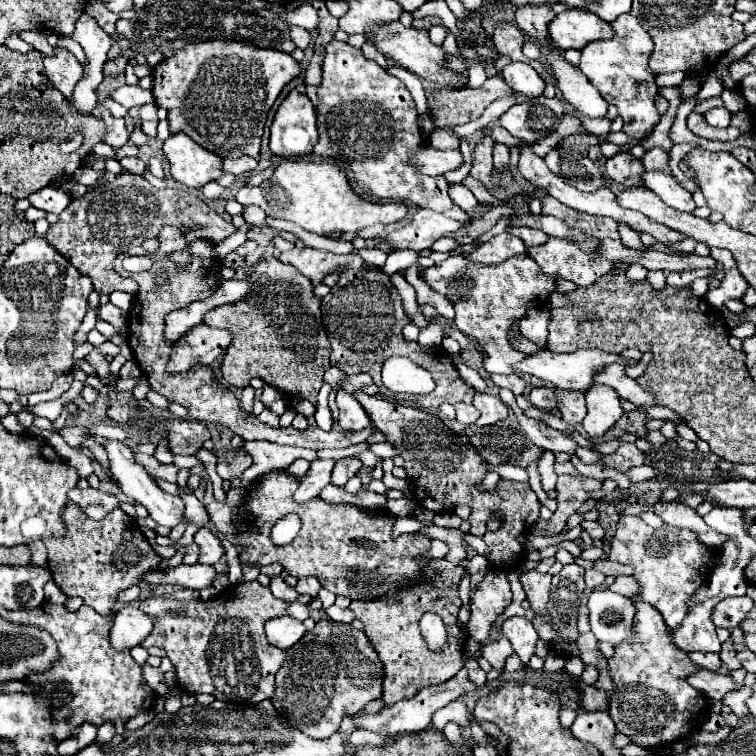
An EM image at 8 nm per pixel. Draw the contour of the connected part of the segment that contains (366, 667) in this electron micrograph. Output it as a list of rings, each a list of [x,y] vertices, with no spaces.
[[[322,618],[294,648],[286,650],[286,660],[276,674],[272,704],[294,728],[314,740],[326,740],[338,730],[344,716],[356,714],[370,700],[382,696],[382,680],[382,662],[370,648],[366,634],[352,624]]]

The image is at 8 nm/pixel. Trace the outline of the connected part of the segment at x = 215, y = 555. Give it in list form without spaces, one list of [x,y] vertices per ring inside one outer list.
[[[200,528],[194,536],[196,544],[200,546],[200,564],[216,564],[224,556],[224,548],[220,538],[210,528]]]

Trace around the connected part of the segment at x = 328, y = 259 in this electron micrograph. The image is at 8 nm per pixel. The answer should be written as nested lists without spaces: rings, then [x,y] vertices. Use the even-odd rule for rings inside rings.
[[[304,248],[304,250],[290,250],[282,252],[280,256],[282,264],[294,266],[298,272],[302,272],[312,284],[322,282],[322,278],[338,268],[362,268],[362,258],[358,254],[348,254],[348,256],[338,256],[332,252],[324,250],[314,250],[314,248]]]

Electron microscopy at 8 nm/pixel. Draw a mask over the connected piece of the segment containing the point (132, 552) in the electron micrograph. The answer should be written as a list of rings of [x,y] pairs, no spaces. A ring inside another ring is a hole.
[[[68,502],[62,518],[68,528],[66,536],[44,540],[52,580],[66,596],[80,596],[84,604],[92,606],[98,614],[112,618],[112,606],[116,604],[118,592],[136,584],[142,572],[152,570],[152,566],[160,566],[162,558],[148,544],[136,520],[124,514],[120,508],[114,508],[104,520],[96,522]]]

